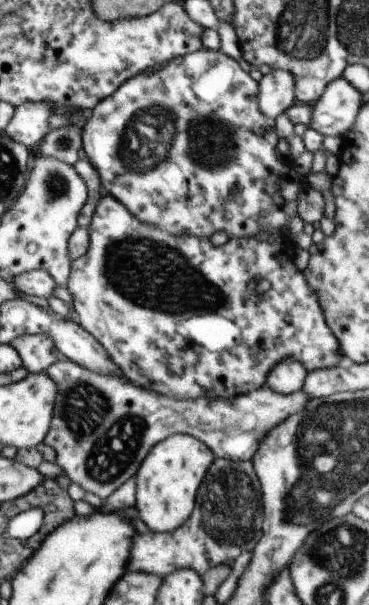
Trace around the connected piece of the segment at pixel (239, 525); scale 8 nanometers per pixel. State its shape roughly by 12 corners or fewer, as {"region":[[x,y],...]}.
{"region":[[217,459],[192,518],[137,537],[129,569],[232,565],[264,537],[252,460]]}

